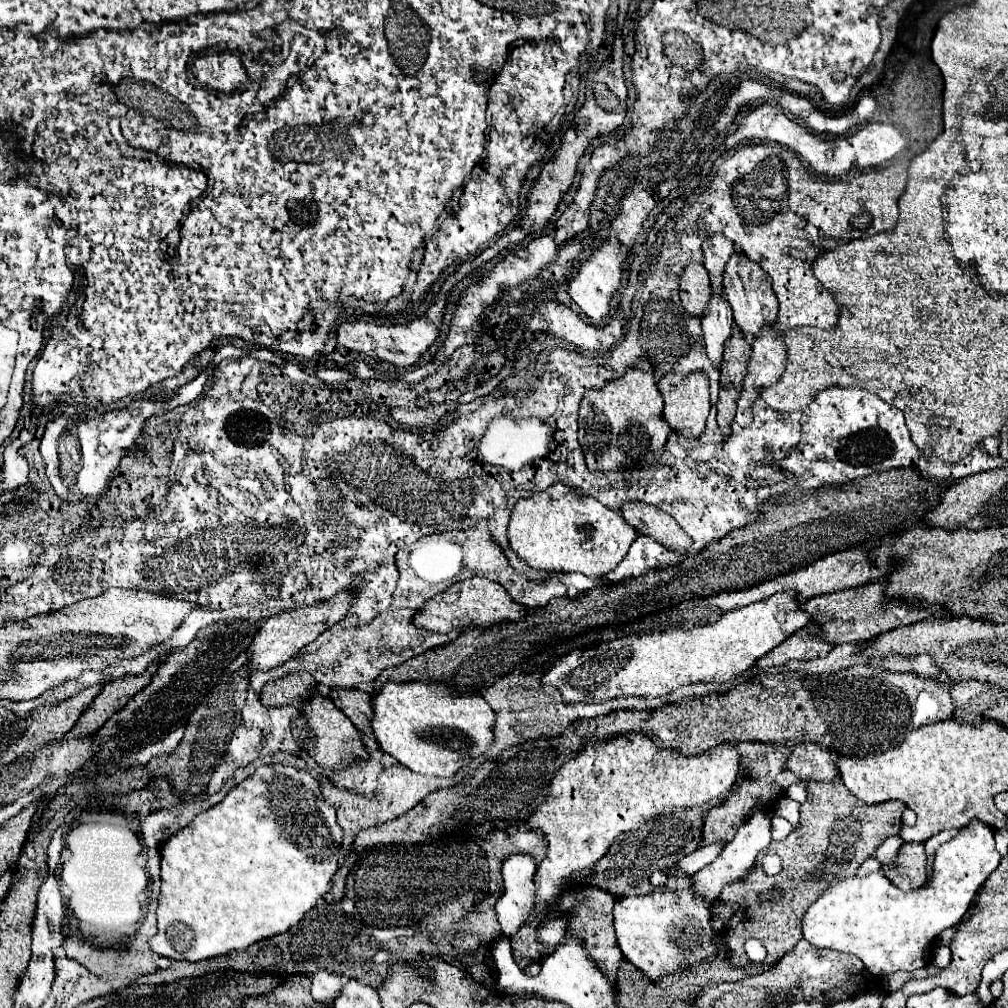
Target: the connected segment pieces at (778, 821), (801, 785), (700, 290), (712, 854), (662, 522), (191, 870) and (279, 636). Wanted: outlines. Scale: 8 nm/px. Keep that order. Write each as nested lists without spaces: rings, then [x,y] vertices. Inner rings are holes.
[[[773,817],[773,827],[771,827],[771,833],[773,833],[773,841],[783,841],[789,833],[793,831],[793,825],[789,821],[785,821],[783,817]]]
[[[799,781],[799,783],[793,783],[791,787],[787,787],[787,795],[799,803],[805,803],[807,799],[807,781]]]
[[[691,263],[683,269],[679,277],[681,305],[691,311],[691,315],[701,317],[707,311],[707,301],[711,297],[711,285],[707,269],[701,263]]]
[[[715,841],[711,845],[701,847],[699,851],[695,851],[691,855],[683,857],[681,861],[677,861],[677,869],[683,871],[683,873],[697,873],[701,867],[709,865],[711,861],[715,861],[721,855],[721,851],[725,849],[725,843],[727,841]]]
[[[625,503],[621,513],[623,519],[637,529],[637,533],[653,537],[657,543],[665,545],[671,551],[687,553],[687,549],[691,547],[691,537],[685,535],[685,531],[677,525],[677,521],[671,515],[667,515],[655,505]]]
[[[263,763],[263,767],[259,767],[253,775],[249,775],[239,785],[235,785],[221,803],[199,813],[187,827],[179,829],[175,835],[171,835],[163,843],[161,847],[161,893],[159,893],[159,907],[157,907],[157,929],[159,931],[155,937],[149,939],[151,951],[155,951],[161,957],[169,957],[169,959],[201,961],[201,959],[225,955],[233,949],[245,951],[249,945],[265,937],[273,937],[273,935],[289,931],[289,927],[297,925],[317,905],[323,893],[331,889],[331,877],[339,867],[337,859],[341,859],[341,851],[339,851],[341,837],[343,837],[343,831],[335,821],[335,807],[331,807],[323,799],[321,785],[311,773],[295,769],[291,765],[283,765],[283,763]]]
[[[339,591],[335,599],[325,599],[315,607],[297,607],[295,611],[285,611],[267,619],[259,627],[253,643],[249,645],[249,667],[259,671],[269,671],[285,663],[293,655],[297,655],[301,647],[315,641],[325,629],[329,629],[347,615],[347,611],[351,609],[351,595],[355,595],[355,591]]]

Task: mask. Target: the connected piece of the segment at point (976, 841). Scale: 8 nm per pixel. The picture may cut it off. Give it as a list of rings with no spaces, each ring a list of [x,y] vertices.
[[[973,819],[967,827],[961,829],[961,835],[937,847],[935,861],[931,865],[933,873],[927,887],[921,887],[917,891],[901,891],[893,883],[889,883],[889,879],[885,879],[883,873],[869,873],[867,877],[853,875],[843,881],[831,881],[823,889],[819,899],[803,915],[803,937],[819,949],[827,947],[859,957],[867,971],[877,977],[887,977],[895,971],[921,969],[927,965],[927,953],[933,941],[937,941],[943,929],[955,927],[963,919],[975,897],[975,891],[979,889],[983,879],[987,879],[997,869],[999,861],[1001,855],[995,849],[993,829]]]

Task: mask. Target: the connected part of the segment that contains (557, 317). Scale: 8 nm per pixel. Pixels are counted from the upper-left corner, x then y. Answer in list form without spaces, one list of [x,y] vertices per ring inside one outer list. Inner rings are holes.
[[[543,299],[543,301],[539,301],[537,303],[537,309],[535,309],[535,313],[531,316],[531,319],[527,321],[527,329],[541,329],[541,331],[551,331],[551,333],[555,333],[557,337],[561,337],[561,339],[565,339],[567,343],[571,343],[573,347],[579,347],[579,351],[591,351],[591,353],[603,353],[603,351],[607,351],[613,343],[616,343],[619,339],[623,337],[623,319],[615,318],[613,315],[610,323],[605,325],[603,329],[603,333],[605,335],[601,335],[601,327],[597,325],[589,325],[589,323],[585,323],[585,321],[581,321],[581,319],[577,319],[579,315],[573,311],[573,309],[569,309],[567,305],[563,305],[563,303],[559,303],[559,301],[555,301],[555,299]]]

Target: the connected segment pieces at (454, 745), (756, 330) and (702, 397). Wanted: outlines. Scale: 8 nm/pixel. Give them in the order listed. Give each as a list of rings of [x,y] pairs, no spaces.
[[[407,681],[407,683],[385,683],[377,695],[371,699],[373,719],[371,729],[379,743],[379,749],[391,757],[395,757],[403,767],[421,773],[421,775],[437,775],[437,777],[453,777],[459,767],[483,755],[493,739],[493,723],[495,711],[485,703],[481,695],[465,695],[443,687],[437,681]]]
[[[735,251],[731,255],[731,259],[727,261],[725,275],[723,275],[723,293],[725,293],[725,297],[733,309],[733,317],[735,317],[737,327],[747,337],[759,337],[761,329],[765,325],[775,323],[779,303],[777,303],[777,297],[771,289],[771,277],[741,251]]]
[[[695,371],[691,375],[663,375],[659,381],[659,391],[665,399],[663,419],[671,425],[671,429],[685,437],[699,437],[705,429],[705,419],[711,409],[707,375],[703,375],[701,371]]]

